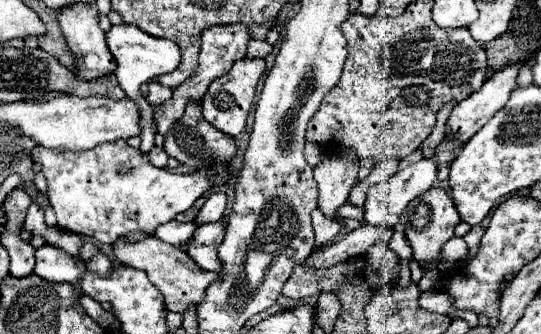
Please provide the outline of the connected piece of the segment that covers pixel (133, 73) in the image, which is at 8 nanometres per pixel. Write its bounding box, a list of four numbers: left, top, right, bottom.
[106,24,180,154]

